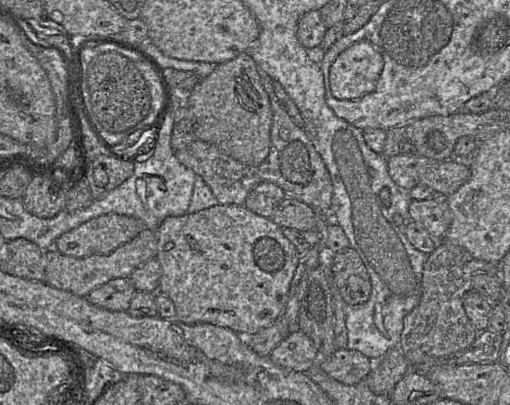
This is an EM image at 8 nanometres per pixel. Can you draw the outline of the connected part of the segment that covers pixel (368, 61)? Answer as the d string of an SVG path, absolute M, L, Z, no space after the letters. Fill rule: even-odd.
M359 41L345 49L330 68L332 95L340 100L358 100L374 91L384 60L368 41Z

